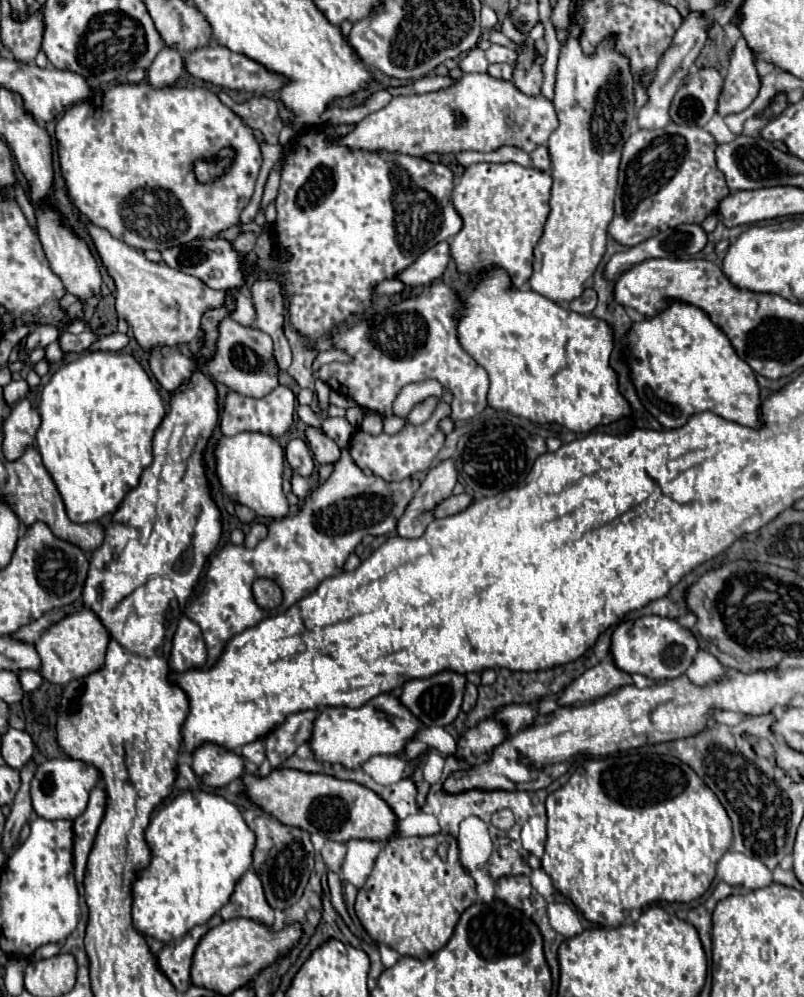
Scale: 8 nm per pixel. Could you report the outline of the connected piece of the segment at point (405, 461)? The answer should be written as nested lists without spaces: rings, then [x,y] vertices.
[[[446,403],[442,405],[440,411],[432,413],[432,417],[426,423],[422,423],[422,425],[406,425],[396,435],[380,433],[378,437],[372,437],[372,435],[358,429],[352,435],[348,451],[350,451],[352,459],[354,459],[354,463],[358,463],[358,467],[368,467],[374,475],[378,475],[378,477],[382,477],[386,481],[402,481],[402,479],[410,477],[412,473],[428,469],[430,461],[440,451],[440,447],[444,443],[444,433],[438,431],[438,421],[442,417],[448,417],[448,405]]]

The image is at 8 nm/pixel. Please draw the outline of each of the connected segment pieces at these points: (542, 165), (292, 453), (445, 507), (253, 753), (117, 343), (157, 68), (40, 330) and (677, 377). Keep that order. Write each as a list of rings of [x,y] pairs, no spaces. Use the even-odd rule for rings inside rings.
[[[544,145],[536,147],[532,153],[532,167],[538,169],[538,171],[550,171],[550,155],[548,155],[548,149]]]
[[[290,439],[286,445],[286,461],[288,465],[302,477],[308,477],[314,469],[314,459],[310,453],[310,447],[302,439]]]
[[[468,493],[452,495],[450,499],[446,499],[444,503],[440,503],[440,505],[434,509],[434,515],[436,515],[438,519],[448,517],[448,515],[456,515],[456,513],[460,513],[460,511],[468,509],[468,507],[472,505],[472,501],[474,501],[474,497],[472,497],[472,495],[468,495]]]
[[[254,741],[254,743],[248,743],[246,747],[242,747],[242,757],[246,759],[246,761],[250,761],[250,763],[254,763],[256,767],[260,767],[262,765],[262,761],[266,759],[264,757],[264,745],[262,745],[262,741]]]
[[[114,333],[110,337],[102,337],[100,341],[92,343],[88,351],[112,351],[112,353],[116,353],[116,351],[122,351],[126,345],[128,345],[128,335]]]
[[[164,47],[148,69],[148,85],[152,89],[170,87],[174,85],[174,81],[180,77],[182,71],[184,71],[182,53],[178,53],[176,49]]]
[[[36,325],[32,327],[32,331],[28,333],[28,337],[24,339],[24,349],[26,351],[34,351],[36,347],[48,347],[52,341],[56,341],[60,335],[60,331],[56,327],[50,325]]]
[[[674,301],[660,315],[634,323],[626,341],[626,357],[638,397],[662,427],[682,427],[690,415],[702,411],[724,413],[724,419],[750,429],[764,427],[754,371],[738,359],[726,335],[698,307]]]

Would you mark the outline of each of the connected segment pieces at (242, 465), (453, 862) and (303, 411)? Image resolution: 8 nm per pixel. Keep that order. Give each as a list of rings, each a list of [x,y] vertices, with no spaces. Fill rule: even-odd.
[[[242,431],[234,437],[220,437],[214,445],[216,477],[224,495],[236,505],[246,505],[256,515],[266,519],[282,519],[289,511],[289,503],[282,491],[284,449],[276,439],[258,431]]]
[[[438,833],[432,837],[394,837],[380,849],[368,881],[358,891],[356,915],[362,923],[362,927],[366,929],[366,933],[372,939],[376,939],[378,943],[392,947],[400,955],[426,959],[428,955],[440,951],[448,943],[460,915],[472,903],[476,903],[474,879],[470,879],[470,875],[466,875],[462,871],[462,865],[458,863],[458,847],[452,837],[448,837],[446,833]],[[444,841],[448,841],[448,845],[450,845],[446,859],[442,859],[438,853],[424,859],[424,855],[422,855],[424,849],[436,849]]]
[[[299,405],[296,409],[296,413],[298,417],[309,426],[320,427],[322,424],[321,417],[315,414],[308,405]]]

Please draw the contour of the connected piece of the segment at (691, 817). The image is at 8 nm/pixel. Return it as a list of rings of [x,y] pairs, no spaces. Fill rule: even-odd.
[[[632,751],[632,753],[604,757],[604,759],[588,759],[576,769],[576,773],[570,777],[570,781],[566,785],[562,785],[560,789],[556,789],[554,793],[548,795],[546,815],[546,853],[542,857],[542,869],[552,877],[554,889],[558,893],[562,893],[564,897],[568,897],[576,905],[576,909],[584,915],[584,919],[588,919],[590,923],[598,923],[602,927],[620,927],[626,923],[630,913],[642,911],[648,905],[658,903],[658,901],[686,903],[686,901],[698,899],[710,887],[710,883],[714,879],[716,863],[730,849],[730,843],[732,843],[732,823],[730,823],[730,817],[726,815],[722,803],[718,801],[718,797],[710,791],[710,787],[706,787],[706,783],[702,783],[702,779],[686,763],[682,765],[680,759],[670,757],[670,755],[654,757],[654,753],[650,755],[650,753]]]

